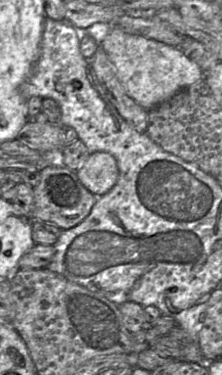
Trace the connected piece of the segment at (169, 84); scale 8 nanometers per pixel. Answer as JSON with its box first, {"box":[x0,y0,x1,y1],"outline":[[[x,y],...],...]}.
{"box":[83,23,204,110],"outline":[[[96,23],[83,29],[92,36],[114,64],[127,95],[140,107],[150,110],[177,92],[204,78],[200,67],[179,49],[140,34],[129,34],[108,23]]]}

